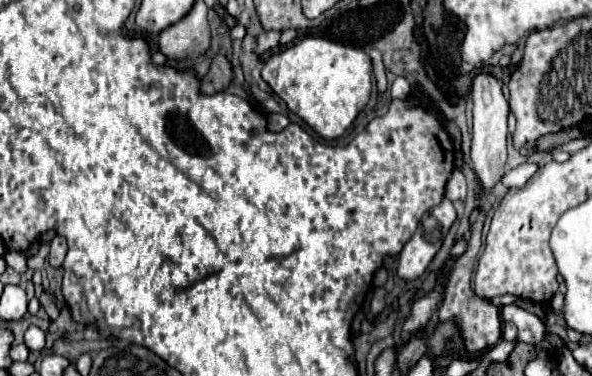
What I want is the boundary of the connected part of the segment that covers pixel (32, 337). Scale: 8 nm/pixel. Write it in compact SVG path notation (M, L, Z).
M30 326L30 328L24 332L24 344L26 344L30 350L42 350L42 348L44 348L44 338L46 338L46 334L44 334L38 326Z

